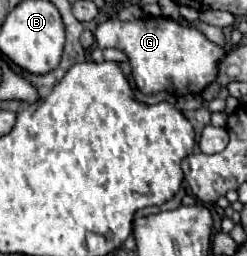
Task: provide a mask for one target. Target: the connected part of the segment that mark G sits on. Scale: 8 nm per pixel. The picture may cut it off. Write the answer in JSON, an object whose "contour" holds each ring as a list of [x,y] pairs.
{"contour":[[[143,16],[139,20],[123,22],[119,18],[109,18],[103,24],[99,24],[95,32],[95,40],[99,48],[119,48],[129,56],[129,64],[133,68],[133,78],[137,88],[143,94],[155,94],[155,92],[171,92],[175,96],[185,96],[185,94],[201,94],[217,76],[217,64],[223,60],[225,50],[211,40],[205,38],[205,34],[197,28],[185,28],[179,26],[177,22],[169,18],[153,18],[153,16]]]}

